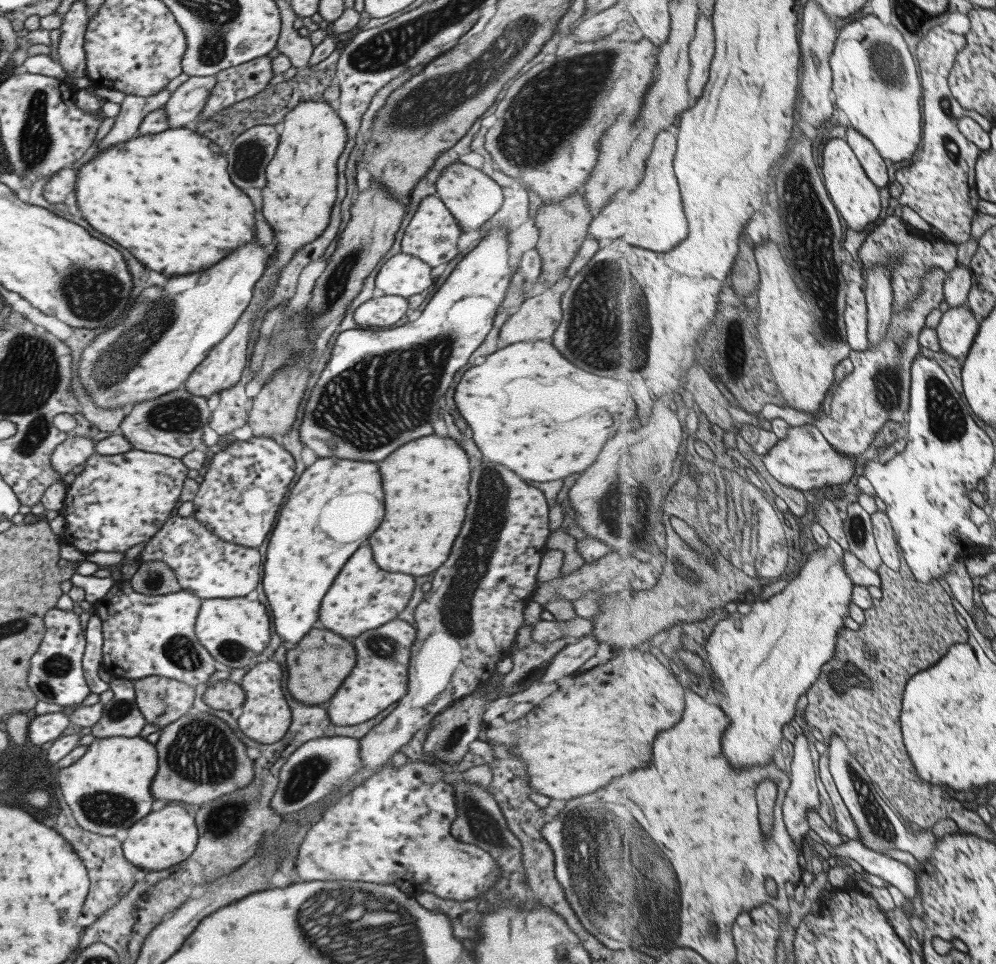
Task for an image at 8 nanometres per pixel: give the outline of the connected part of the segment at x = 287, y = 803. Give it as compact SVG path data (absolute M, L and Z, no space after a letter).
M317 738L300 744L281 765L269 806L281 817L311 805L341 786L361 768L357 738Z

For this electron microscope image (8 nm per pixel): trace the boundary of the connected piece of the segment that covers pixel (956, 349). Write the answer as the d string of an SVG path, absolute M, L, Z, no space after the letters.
M966 303L963 306L950 306L942 315L936 330L942 350L964 361L975 343L979 328L977 317Z

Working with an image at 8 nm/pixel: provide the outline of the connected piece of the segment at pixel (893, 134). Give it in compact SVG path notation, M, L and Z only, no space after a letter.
M873 14L841 28L831 55L837 109L841 109L849 118L849 128L855 128L870 138L880 153L893 162L911 160L924 138L924 86L916 58L917 53L911 52L905 35L893 23L884 23Z

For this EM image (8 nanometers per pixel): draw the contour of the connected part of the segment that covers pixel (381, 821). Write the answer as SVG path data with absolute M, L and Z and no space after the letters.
M407 760L398 768L387 761L375 774L345 793L336 804L329 805L321 819L307 830L295 857L294 869L297 876L303 882L357 880L393 884L407 896L431 892L439 898L453 898L457 901L473 897L481 899L499 876L499 869L487 852L459 842L450 833L457 810L453 804L453 787L443 781L443 774L437 765L423 761Z

